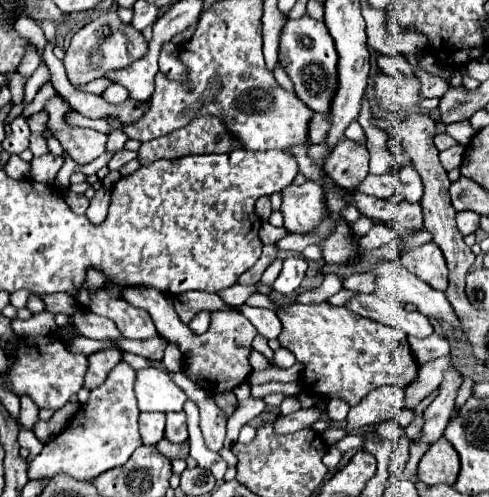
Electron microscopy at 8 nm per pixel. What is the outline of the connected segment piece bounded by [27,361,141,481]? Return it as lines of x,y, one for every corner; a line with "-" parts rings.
121,361
109,373
107,381
91,391
89,401
81,405
71,423
55,439
47,441
43,451
27,463
27,477
43,479
63,473
81,481
91,481
103,471
121,467
131,457
135,447
141,445
141,435
137,431
139,409
135,403
133,381
135,369

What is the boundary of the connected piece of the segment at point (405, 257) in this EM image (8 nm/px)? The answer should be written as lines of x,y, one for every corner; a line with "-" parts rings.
433,241
425,243
419,249
403,253
399,261
409,273
417,275
437,291
447,291
447,263
441,249

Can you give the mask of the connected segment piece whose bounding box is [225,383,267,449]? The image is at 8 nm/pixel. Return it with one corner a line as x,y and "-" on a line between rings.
241,383
233,393
237,395
237,403
239,403
239,405
237,405
237,411
235,411
235,413
229,417
229,421
227,421
227,437
225,437
225,447
227,447
227,449
231,449
233,443
237,441
239,429
241,429
247,421
251,421
253,417
257,417
257,415
267,407
263,399
251,397
251,387
249,387
249,383

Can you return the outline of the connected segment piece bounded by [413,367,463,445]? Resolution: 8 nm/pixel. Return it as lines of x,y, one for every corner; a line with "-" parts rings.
451,367
445,373
445,379
443,379
443,383
439,387
439,395
423,411
425,425
423,425
421,435
417,439
413,439
413,443
431,445
443,435
445,425
447,425
447,421
451,417
451,411
455,407
455,397
457,397
457,389
459,389
461,381
463,381
463,377
461,377
461,373
455,367

